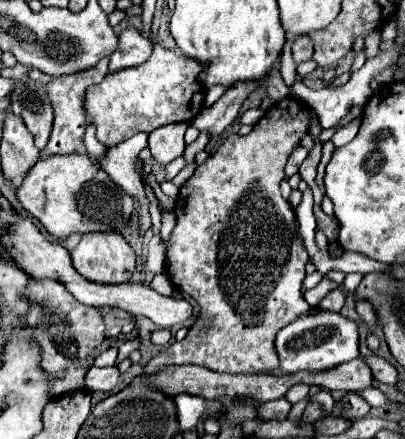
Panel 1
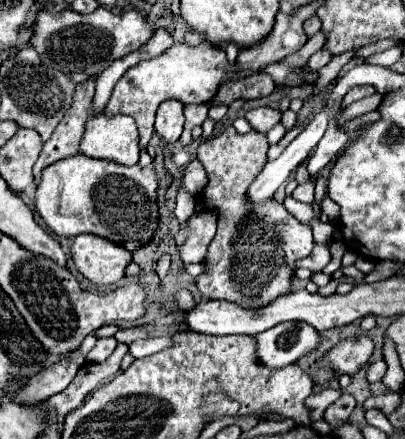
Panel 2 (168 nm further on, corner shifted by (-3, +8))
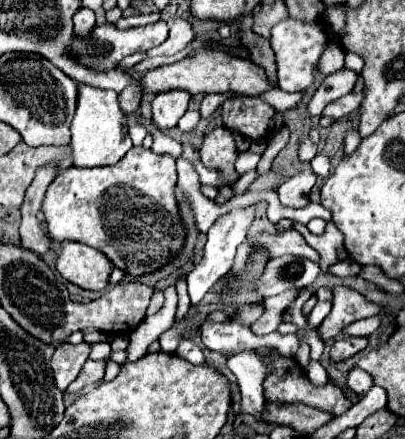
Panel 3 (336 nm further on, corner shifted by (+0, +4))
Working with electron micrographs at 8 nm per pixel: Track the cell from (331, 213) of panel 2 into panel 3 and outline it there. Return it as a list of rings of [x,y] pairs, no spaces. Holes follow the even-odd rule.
[[[303,170],[289,178],[287,182],[283,182],[281,188],[277,190],[281,204],[291,208],[303,208],[309,202],[309,192],[315,184],[315,178],[317,176],[313,170]]]

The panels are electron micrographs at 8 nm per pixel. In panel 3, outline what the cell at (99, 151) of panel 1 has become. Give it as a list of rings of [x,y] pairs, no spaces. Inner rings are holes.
[[[177,18],[177,20],[173,22],[171,30],[169,30],[169,38],[167,38],[161,46],[151,48],[147,54],[149,54],[149,56],[159,56],[159,54],[169,56],[169,54],[177,54],[177,52],[181,52],[193,38],[195,38],[193,26],[191,26],[187,20]]]

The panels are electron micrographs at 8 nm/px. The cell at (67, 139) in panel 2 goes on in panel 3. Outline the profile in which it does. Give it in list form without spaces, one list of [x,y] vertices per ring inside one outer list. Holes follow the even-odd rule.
[[[41,166],[37,170],[37,176],[33,184],[27,188],[25,202],[21,206],[21,226],[19,226],[19,236],[21,236],[21,246],[35,252],[37,256],[45,256],[49,252],[51,238],[47,238],[43,226],[41,226],[41,202],[47,190],[47,184],[57,176],[57,168],[51,166]]]

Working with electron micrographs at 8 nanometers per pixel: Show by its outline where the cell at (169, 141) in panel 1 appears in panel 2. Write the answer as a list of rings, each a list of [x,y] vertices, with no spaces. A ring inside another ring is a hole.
[[[178,100],[162,102],[156,112],[154,130],[166,144],[178,142],[184,130],[184,106]]]

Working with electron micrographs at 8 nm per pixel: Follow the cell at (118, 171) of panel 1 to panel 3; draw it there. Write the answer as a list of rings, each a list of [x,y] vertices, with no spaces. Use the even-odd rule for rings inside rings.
[[[79,84],[79,88],[77,88],[77,112],[75,112],[75,118],[71,122],[73,166],[93,168],[93,166],[117,164],[131,146],[133,144],[131,144],[131,138],[127,136],[125,114],[121,112],[119,102],[117,102],[117,92]]]

